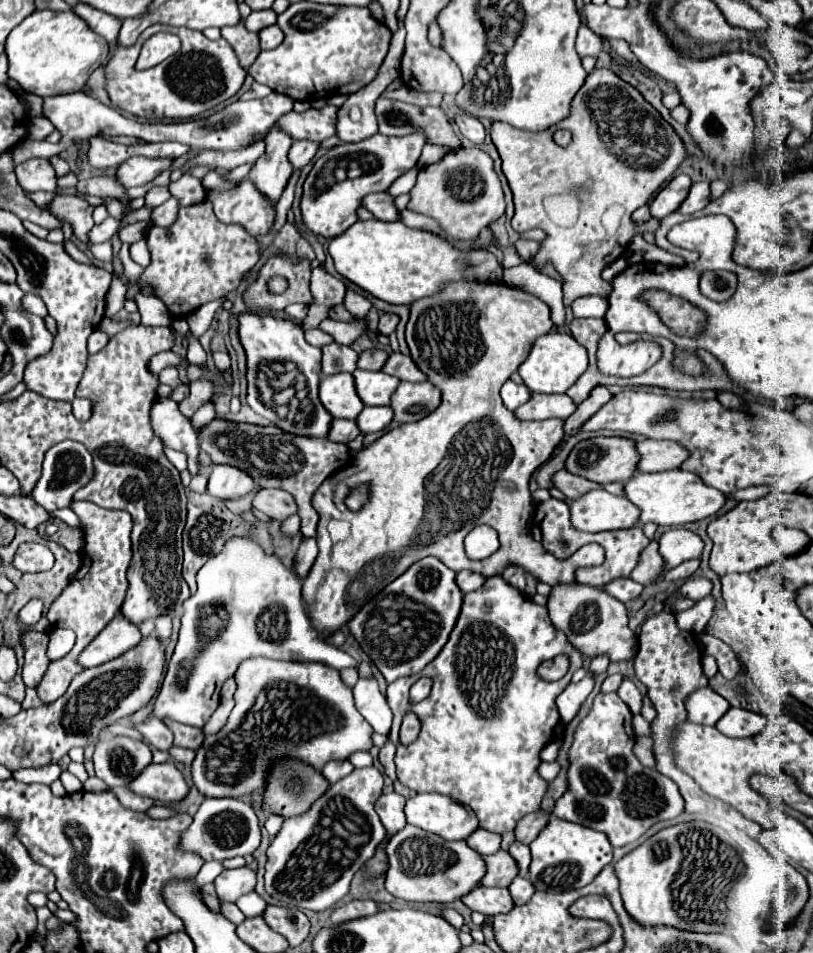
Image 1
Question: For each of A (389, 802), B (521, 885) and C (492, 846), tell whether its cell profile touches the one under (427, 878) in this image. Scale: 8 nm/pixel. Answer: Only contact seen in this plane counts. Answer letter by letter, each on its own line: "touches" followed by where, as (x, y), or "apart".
A: touches (398, 832)
B: apart
C: touches (473, 848)

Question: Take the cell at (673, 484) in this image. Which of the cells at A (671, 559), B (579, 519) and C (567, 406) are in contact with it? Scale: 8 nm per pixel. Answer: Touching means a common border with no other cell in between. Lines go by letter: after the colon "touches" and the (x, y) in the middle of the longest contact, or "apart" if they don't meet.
A: touches (676, 526)
B: touches (635, 506)
C: apart

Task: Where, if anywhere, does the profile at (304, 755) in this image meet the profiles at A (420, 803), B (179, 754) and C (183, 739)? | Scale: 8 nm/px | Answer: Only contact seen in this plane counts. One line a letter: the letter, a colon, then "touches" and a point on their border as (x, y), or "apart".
A: apart
B: touches (194, 757)
C: touches (201, 743)

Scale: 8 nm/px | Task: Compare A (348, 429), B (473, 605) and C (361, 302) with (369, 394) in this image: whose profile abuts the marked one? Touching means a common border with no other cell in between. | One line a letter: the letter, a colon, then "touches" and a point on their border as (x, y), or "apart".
A: apart
B: apart
C: apart

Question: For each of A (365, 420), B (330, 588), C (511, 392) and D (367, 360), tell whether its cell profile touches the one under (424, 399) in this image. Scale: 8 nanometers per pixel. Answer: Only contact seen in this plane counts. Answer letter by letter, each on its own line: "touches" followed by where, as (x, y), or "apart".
A: touches (393, 411)
B: touches (435, 409)
C: apart
D: apart

